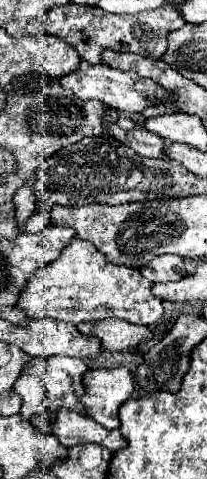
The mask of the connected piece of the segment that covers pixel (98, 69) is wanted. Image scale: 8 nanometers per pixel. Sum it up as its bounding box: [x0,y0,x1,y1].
[62,60,170,114]

